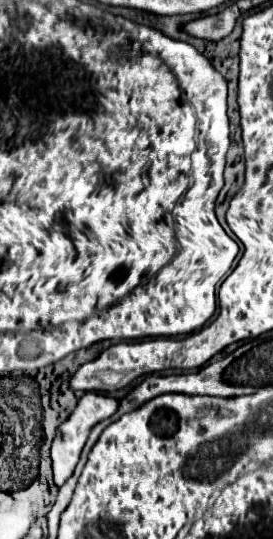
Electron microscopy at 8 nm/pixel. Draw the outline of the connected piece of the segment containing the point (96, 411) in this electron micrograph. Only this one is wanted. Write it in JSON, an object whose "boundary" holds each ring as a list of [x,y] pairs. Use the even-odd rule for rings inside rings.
{"boundary":[[[85,392],[81,398],[79,398],[79,404],[77,408],[71,412],[71,416],[67,418],[67,422],[61,424],[61,430],[57,432],[55,440],[53,440],[53,446],[51,446],[51,460],[53,460],[53,478],[55,478],[55,484],[57,486],[63,486],[69,476],[73,474],[75,466],[77,466],[77,460],[79,460],[79,454],[89,438],[89,432],[95,424],[103,422],[105,418],[113,416],[119,408],[119,400],[117,398],[111,398],[111,396],[103,396],[99,392]]]}

